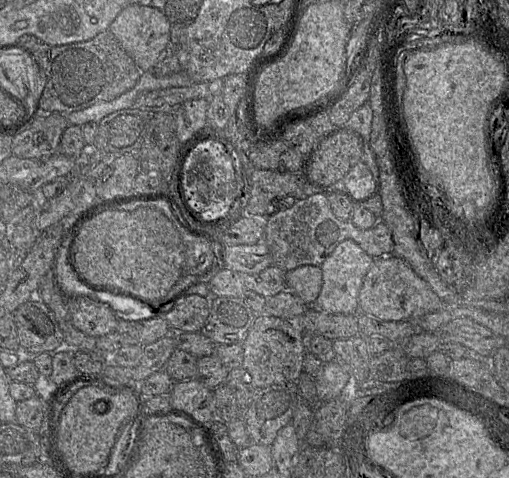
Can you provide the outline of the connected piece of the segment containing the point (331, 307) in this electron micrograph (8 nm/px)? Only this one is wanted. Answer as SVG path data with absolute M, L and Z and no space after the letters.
M346 239L337 244L320 266L322 287L314 305L309 305L309 307L334 314L356 314L359 312L358 294L372 263L373 258L355 241Z

